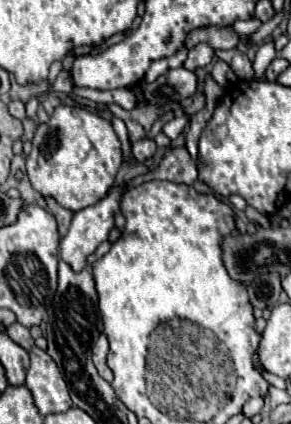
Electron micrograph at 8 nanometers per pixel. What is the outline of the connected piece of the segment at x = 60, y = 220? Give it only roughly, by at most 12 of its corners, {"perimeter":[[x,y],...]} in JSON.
{"perimeter":[[47,199],[47,209],[55,215],[59,233],[67,233],[73,211]]}

